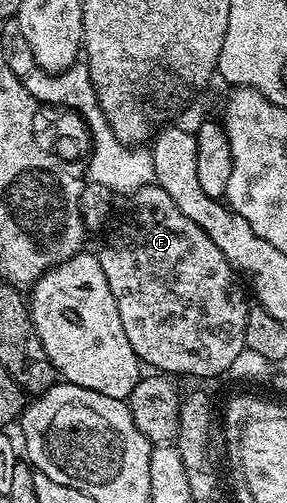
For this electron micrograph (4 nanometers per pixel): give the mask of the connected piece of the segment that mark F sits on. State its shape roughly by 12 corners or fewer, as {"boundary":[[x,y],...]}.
{"boundary":[[152,183],[97,253],[129,347],[163,375],[245,353],[221,247]]}

